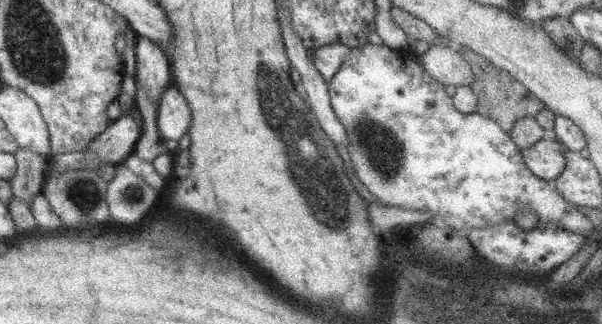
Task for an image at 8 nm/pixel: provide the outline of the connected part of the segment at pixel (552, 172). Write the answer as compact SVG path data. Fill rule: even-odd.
M547 135L533 145L519 149L519 154L531 174L539 179L552 182L563 171L565 149L562 143Z

